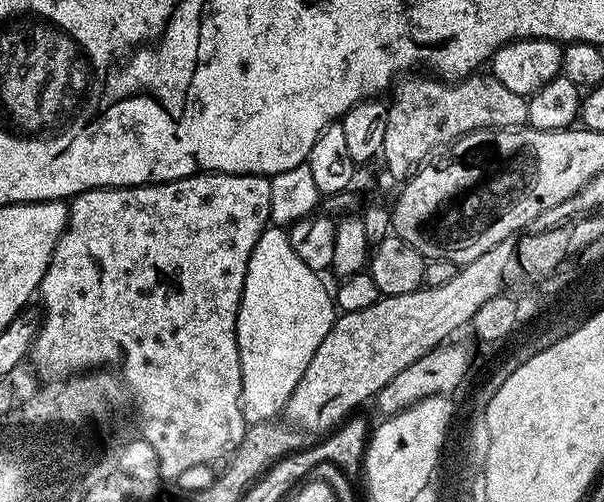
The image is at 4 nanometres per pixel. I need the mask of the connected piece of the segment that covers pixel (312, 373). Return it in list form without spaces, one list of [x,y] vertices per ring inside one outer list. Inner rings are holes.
[[[512,239],[502,241],[490,249],[490,253],[482,253],[482,257],[463,264],[446,285],[429,287],[427,285],[414,293],[383,296],[377,303],[370,305],[370,309],[346,311],[336,316],[330,333],[318,345],[318,353],[310,357],[310,365],[306,365],[306,373],[302,373],[302,381],[290,393],[290,399],[283,409],[287,422],[291,426],[299,427],[305,433],[320,431],[328,433],[340,426],[345,419],[353,414],[355,407],[371,400],[387,383],[390,382],[402,369],[414,365],[414,361],[421,359],[426,353],[436,350],[459,327],[467,328],[475,315],[481,314],[491,304],[495,295],[505,290],[504,274],[508,266],[513,266],[516,254],[516,243]]]

